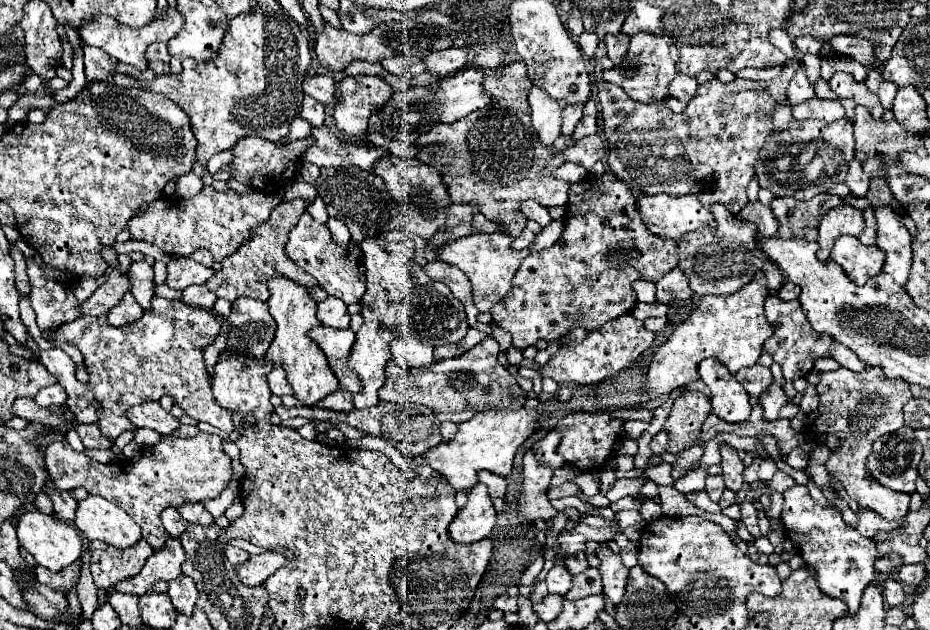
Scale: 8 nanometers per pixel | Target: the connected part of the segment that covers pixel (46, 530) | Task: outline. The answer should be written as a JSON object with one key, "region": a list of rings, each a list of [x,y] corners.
{"region":[[[27,512],[19,518],[17,538],[19,538],[19,544],[33,554],[35,564],[43,566],[51,572],[59,572],[65,566],[79,560],[81,550],[83,550],[79,532],[71,524],[65,524],[65,522],[57,520],[55,516],[47,516],[47,514],[41,514],[41,512]]]}

